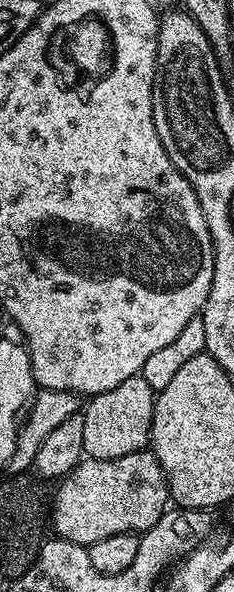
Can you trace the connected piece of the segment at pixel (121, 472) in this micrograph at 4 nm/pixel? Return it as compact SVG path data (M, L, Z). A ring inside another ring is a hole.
M148 449L117 459L85 458L69 475L59 480L57 487L60 488L55 488L52 500L52 508L57 510L52 526L59 538L85 545L102 541L102 537L114 537L114 533L146 532L165 518L164 506L170 503L168 482L162 465Z

